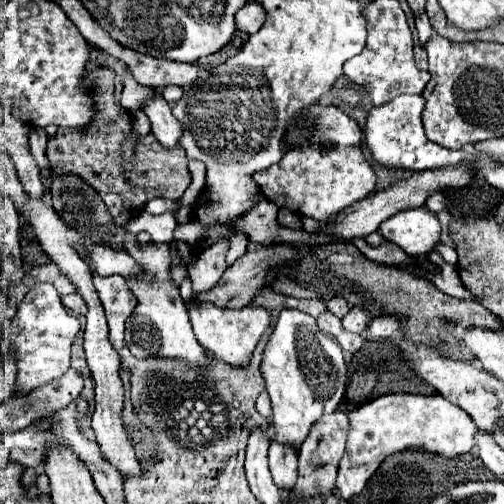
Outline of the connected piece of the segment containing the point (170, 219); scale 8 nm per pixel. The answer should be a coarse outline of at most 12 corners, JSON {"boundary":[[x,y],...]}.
{"boundary":[[140,212],[126,224],[134,234],[142,230],[154,242],[172,242],[174,212],[152,216]]}

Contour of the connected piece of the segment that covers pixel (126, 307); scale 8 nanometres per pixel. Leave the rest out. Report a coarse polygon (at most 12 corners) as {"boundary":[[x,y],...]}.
{"boundary":[[94,276],[110,344],[124,348],[124,322],[136,300],[122,276]]}

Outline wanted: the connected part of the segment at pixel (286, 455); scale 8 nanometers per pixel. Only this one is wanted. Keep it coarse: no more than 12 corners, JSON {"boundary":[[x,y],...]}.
{"boundary":[[272,440],[274,484],[292,490],[298,476],[294,446]]}

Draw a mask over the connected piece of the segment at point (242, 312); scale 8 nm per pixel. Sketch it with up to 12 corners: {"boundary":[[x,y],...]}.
{"boundary":[[180,294],[196,340],[220,360],[246,366],[270,324],[264,308],[196,304]]}

